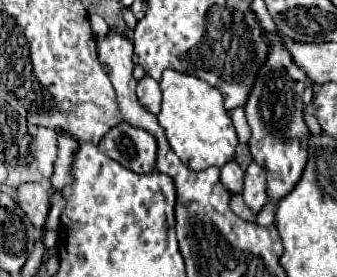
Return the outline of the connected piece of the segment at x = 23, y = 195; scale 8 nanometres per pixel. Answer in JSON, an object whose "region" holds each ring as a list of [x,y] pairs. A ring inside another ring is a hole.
{"region":[[[24,183],[24,187],[18,187],[18,205],[36,229],[44,227],[50,209],[50,195],[42,185]]]}

